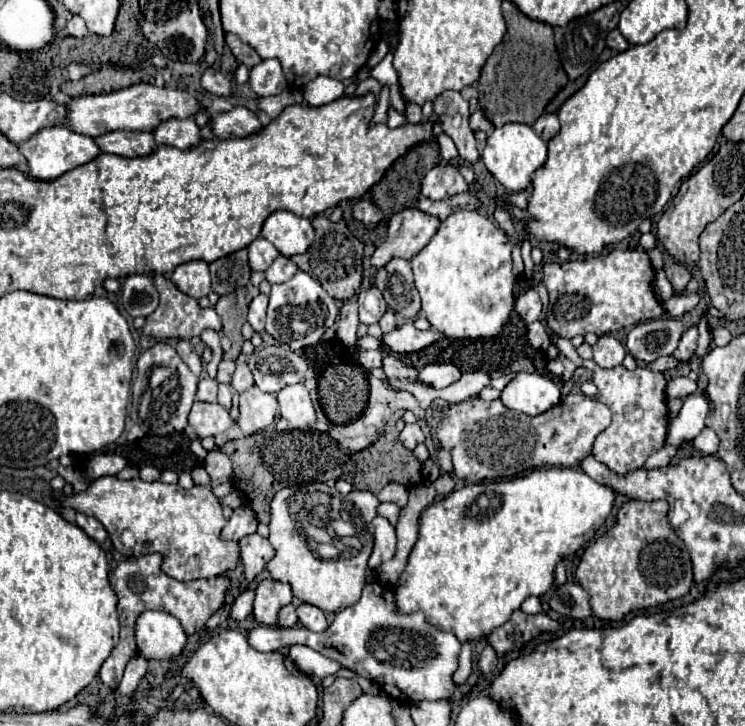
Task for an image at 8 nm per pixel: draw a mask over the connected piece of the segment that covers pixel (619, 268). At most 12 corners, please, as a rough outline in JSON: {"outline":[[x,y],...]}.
{"outline":[[646,251],[546,263],[548,327],[606,335],[666,313]]}

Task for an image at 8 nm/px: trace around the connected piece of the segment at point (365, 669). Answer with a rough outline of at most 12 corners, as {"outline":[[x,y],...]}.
{"outline":[[370,581],[330,627],[250,631],[306,645],[392,699],[450,699],[460,641]]}

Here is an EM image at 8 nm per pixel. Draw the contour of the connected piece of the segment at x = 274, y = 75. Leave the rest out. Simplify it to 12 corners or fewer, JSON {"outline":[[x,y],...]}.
{"outline":[[278,59],[252,67],[248,83],[260,97],[288,87]]}

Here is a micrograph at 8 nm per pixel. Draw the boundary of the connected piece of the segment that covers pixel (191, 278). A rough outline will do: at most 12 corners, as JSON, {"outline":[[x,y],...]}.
{"outline":[[206,261],[178,265],[170,281],[186,295],[210,293]]}

